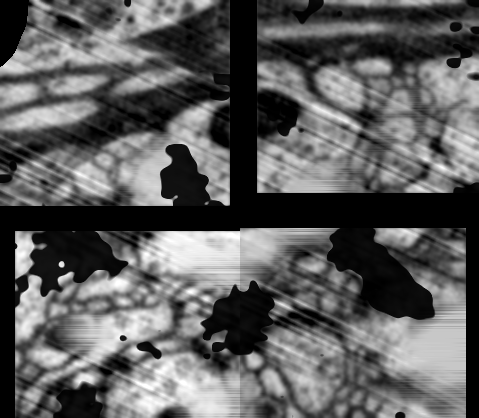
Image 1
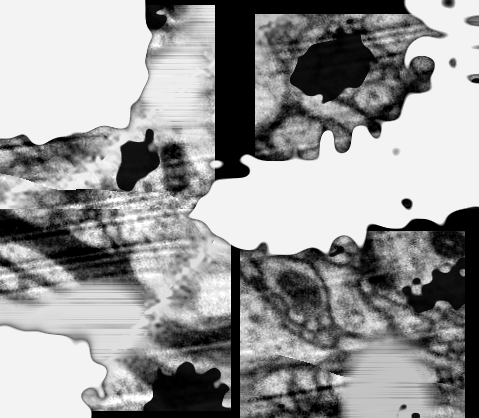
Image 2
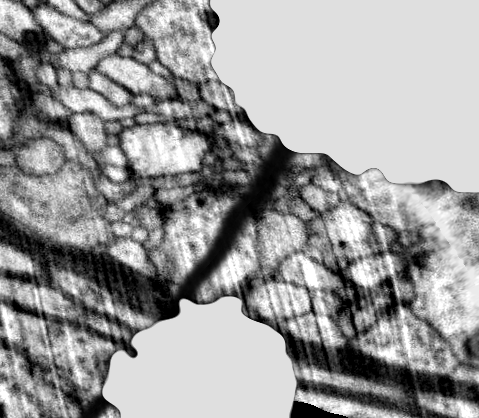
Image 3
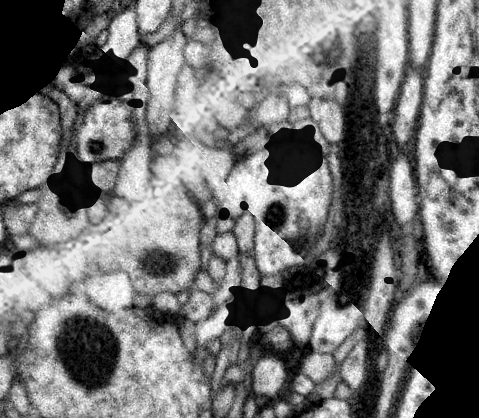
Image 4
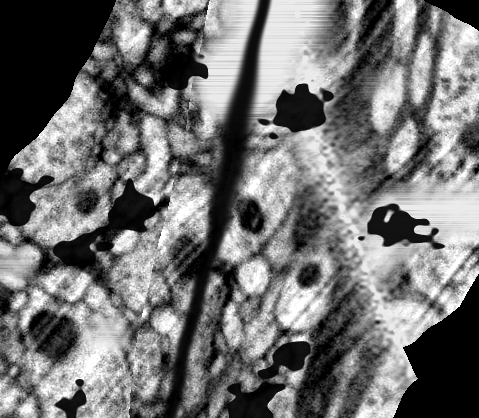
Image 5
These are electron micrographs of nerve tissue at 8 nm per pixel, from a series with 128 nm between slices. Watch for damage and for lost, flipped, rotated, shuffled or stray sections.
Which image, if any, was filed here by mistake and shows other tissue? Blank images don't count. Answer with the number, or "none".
none

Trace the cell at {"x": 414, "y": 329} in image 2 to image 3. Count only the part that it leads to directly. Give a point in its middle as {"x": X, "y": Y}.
{"x": 136, "y": 77}

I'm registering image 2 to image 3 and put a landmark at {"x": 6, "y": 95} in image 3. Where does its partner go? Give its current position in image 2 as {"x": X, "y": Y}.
{"x": 254, "y": 325}

